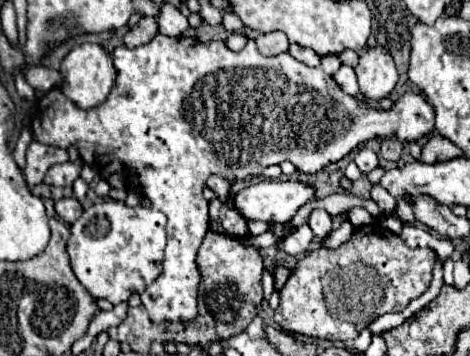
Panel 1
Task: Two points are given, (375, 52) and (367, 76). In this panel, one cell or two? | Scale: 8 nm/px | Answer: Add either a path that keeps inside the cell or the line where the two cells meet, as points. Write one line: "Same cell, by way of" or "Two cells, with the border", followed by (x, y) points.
Same cell, by way of (371, 65)

